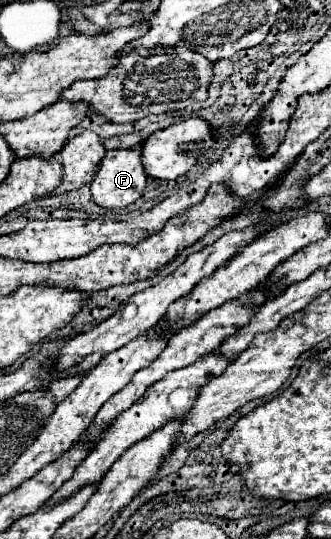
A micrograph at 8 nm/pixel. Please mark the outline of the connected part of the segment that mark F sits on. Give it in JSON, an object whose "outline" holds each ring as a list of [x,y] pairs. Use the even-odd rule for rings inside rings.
{"outline":[[[116,148],[116,150],[108,150],[106,156],[102,158],[100,166],[98,166],[98,172],[92,180],[92,200],[102,206],[102,208],[108,208],[108,210],[114,210],[114,208],[126,208],[130,204],[134,204],[144,188],[146,188],[146,182],[148,182],[148,176],[144,174],[144,168],[142,168],[142,160],[140,160],[140,150],[138,148]]]}

